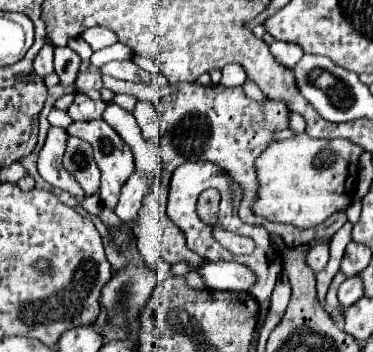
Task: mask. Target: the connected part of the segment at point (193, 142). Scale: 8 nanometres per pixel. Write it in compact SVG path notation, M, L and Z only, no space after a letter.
M104 76L104 86L110 88L112 92L132 94L138 100L150 100L156 106L156 112L160 118L160 134L162 134L160 136L160 152L162 152L162 164L164 164L162 178L170 178L172 172L184 162L210 160L218 164L244 188L244 198L238 208L240 218L246 224L264 226L270 234L280 236L286 242L286 246L302 246L302 244L308 244L312 238L330 238L346 222L346 214L342 210L332 214L322 224L308 230L298 230L296 226L290 226L290 224L276 224L260 216L254 216L252 204L256 200L250 200L250 198L258 196L256 192L260 186L254 162L270 146L270 142L274 142L274 134L288 128L290 110L284 100L264 98L262 102L256 102L246 96L242 86L226 88L222 84L216 84L208 88L198 82L176 82L168 86L156 86L154 92L150 90L150 94L146 94L146 84L122 82L122 80Z

